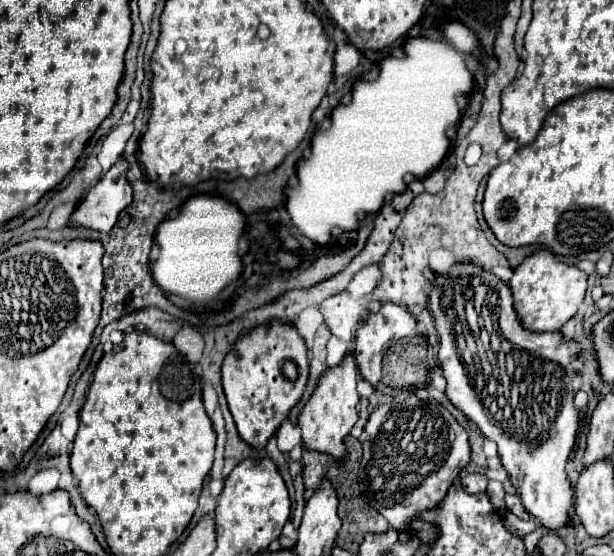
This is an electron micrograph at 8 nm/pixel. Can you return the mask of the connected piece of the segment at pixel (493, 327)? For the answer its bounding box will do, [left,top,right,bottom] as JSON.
[430,264,578,530]

